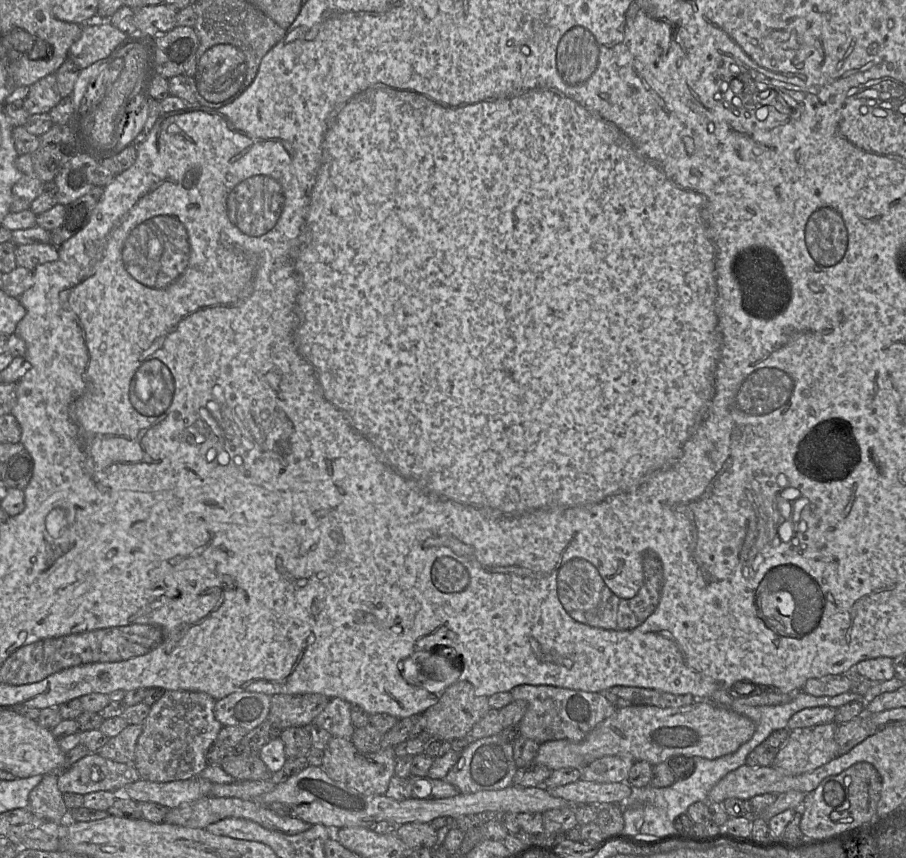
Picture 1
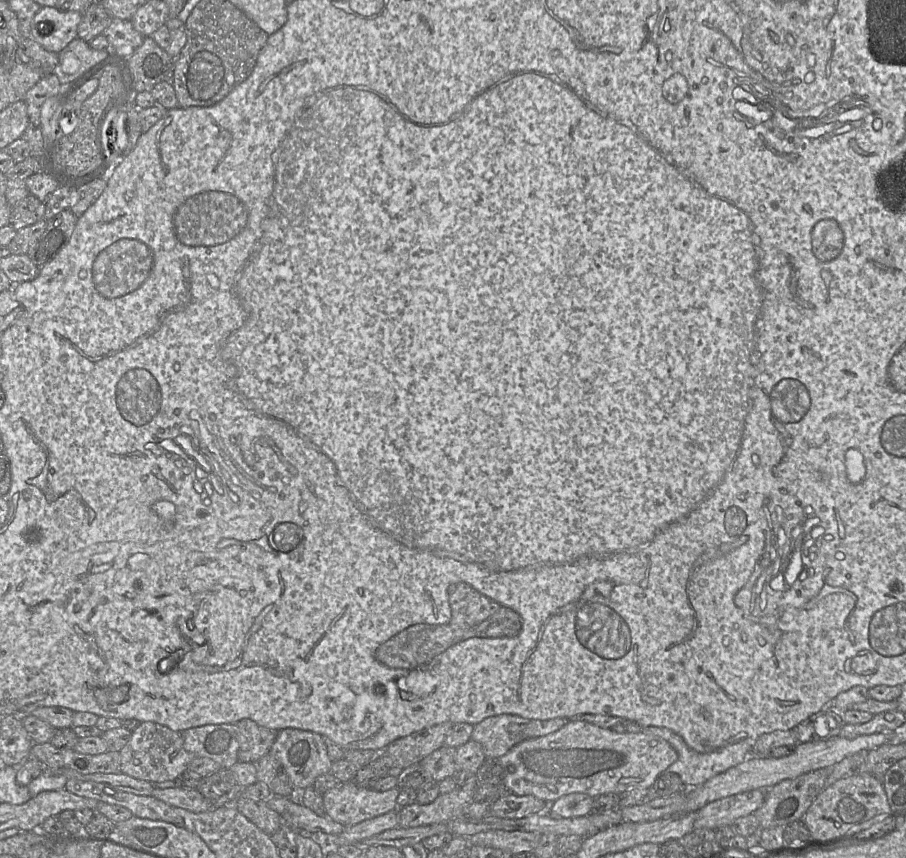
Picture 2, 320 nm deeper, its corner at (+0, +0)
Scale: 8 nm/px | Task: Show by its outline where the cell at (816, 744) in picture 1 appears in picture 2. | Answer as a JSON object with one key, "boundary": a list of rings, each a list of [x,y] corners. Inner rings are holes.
{"boundary":[[[755,789],[708,803],[697,811],[693,831],[704,828],[716,831],[731,825],[740,817],[753,814],[763,805],[766,790]]]}

